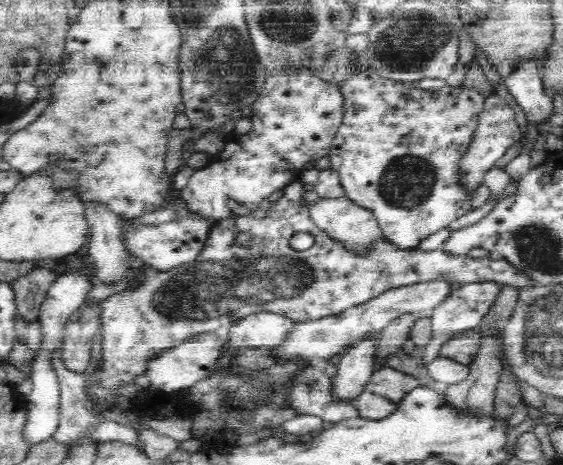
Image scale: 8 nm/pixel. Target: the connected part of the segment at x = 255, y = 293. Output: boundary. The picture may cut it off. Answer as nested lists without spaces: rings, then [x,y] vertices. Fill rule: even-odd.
[[[297,179],[286,186],[282,198],[273,203],[269,210],[257,209],[239,218],[229,218],[213,223],[209,238],[207,238],[207,246],[195,262],[181,266],[179,269],[175,268],[171,272],[157,272],[151,267],[147,268],[147,284],[143,288],[135,292],[117,293],[100,304],[98,318],[103,335],[101,358],[97,360],[91,372],[84,374],[85,397],[91,403],[94,414],[106,420],[105,412],[111,412],[113,408],[117,408],[117,404],[121,404],[123,400],[121,390],[127,384],[133,384],[137,378],[147,376],[152,359],[161,357],[161,354],[165,354],[167,350],[174,349],[188,338],[205,331],[215,331],[224,337],[233,318],[250,315],[251,312],[274,312],[283,318],[292,320],[293,323],[308,321],[361,306],[390,288],[439,277],[445,277],[461,284],[493,280],[508,284],[517,291],[536,284],[533,275],[529,275],[529,271],[523,270],[523,267],[515,265],[505,257],[499,260],[493,260],[490,257],[477,260],[467,255],[447,256],[440,250],[396,252],[396,248],[392,248],[381,237],[371,239],[364,249],[353,249],[353,247],[347,247],[345,241],[323,234],[319,230],[319,236],[325,240],[314,240],[315,244],[313,243],[307,250],[295,250],[289,243],[295,234],[301,234],[301,232],[313,234],[313,221],[308,214],[309,208],[297,208],[297,202],[301,203],[301,196],[304,192],[304,183]],[[236,230],[249,231],[257,235],[259,244],[255,244],[253,248],[239,248],[234,243]]]

